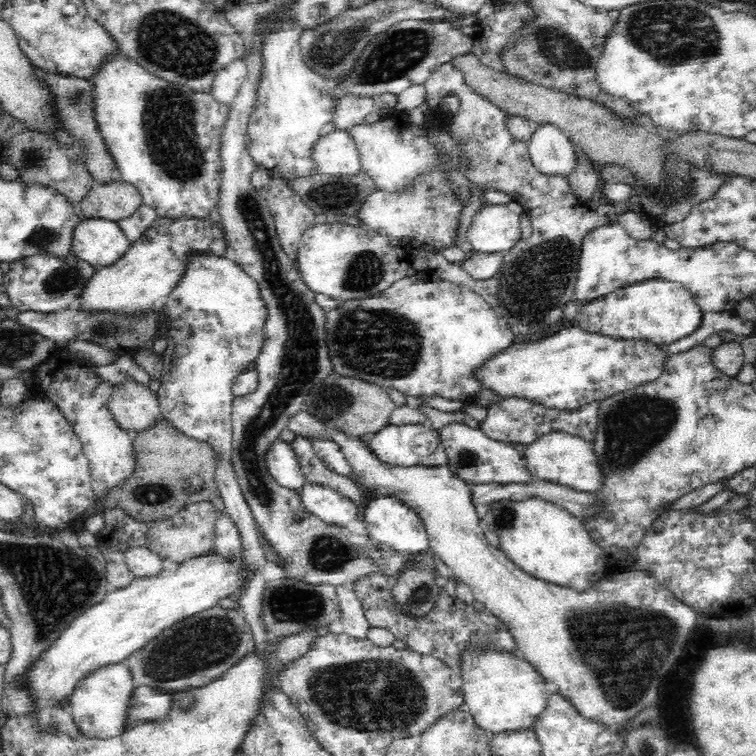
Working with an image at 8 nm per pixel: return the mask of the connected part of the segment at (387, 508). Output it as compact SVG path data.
M368 496L360 518L366 523L368 537L392 551L408 552L414 556L429 552L429 539L420 517L396 498Z

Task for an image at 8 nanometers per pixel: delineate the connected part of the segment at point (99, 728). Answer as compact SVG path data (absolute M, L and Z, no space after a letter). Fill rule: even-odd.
M124 662L96 668L74 684L71 715L88 736L114 736L129 725L124 722L124 708L128 706L128 696L134 687L132 674Z

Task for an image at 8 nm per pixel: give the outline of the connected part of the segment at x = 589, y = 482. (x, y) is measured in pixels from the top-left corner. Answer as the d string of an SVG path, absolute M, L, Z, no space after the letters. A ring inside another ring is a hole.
M552 430L540 434L536 440L526 444L523 459L530 478L556 483L585 493L592 493L600 486L600 467L596 463L592 441L572 436L569 432Z

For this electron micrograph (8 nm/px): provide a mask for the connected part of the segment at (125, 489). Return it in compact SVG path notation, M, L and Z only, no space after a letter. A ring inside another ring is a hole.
M160 416L152 426L136 432L132 442L132 472L97 496L82 512L86 518L108 509L122 509L134 520L150 522L168 518L186 504L212 500L214 494L219 494L214 478L214 451L206 441L186 436L167 418Z

